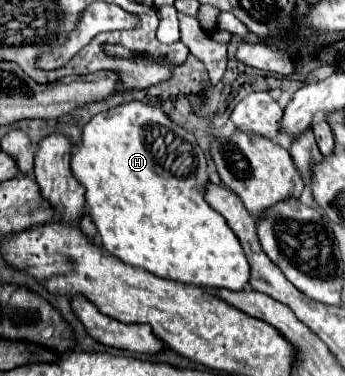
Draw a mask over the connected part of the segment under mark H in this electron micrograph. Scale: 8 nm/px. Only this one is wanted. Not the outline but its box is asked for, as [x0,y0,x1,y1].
[71,101,249,291]

